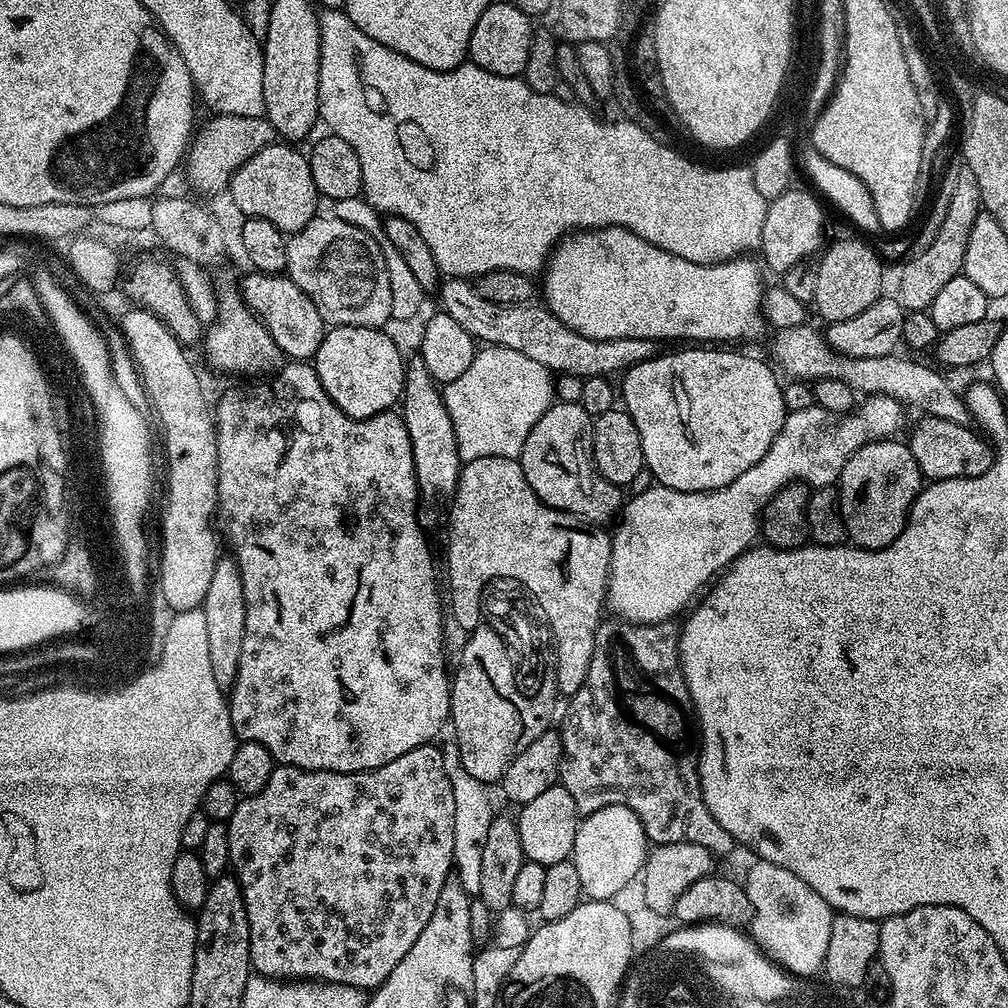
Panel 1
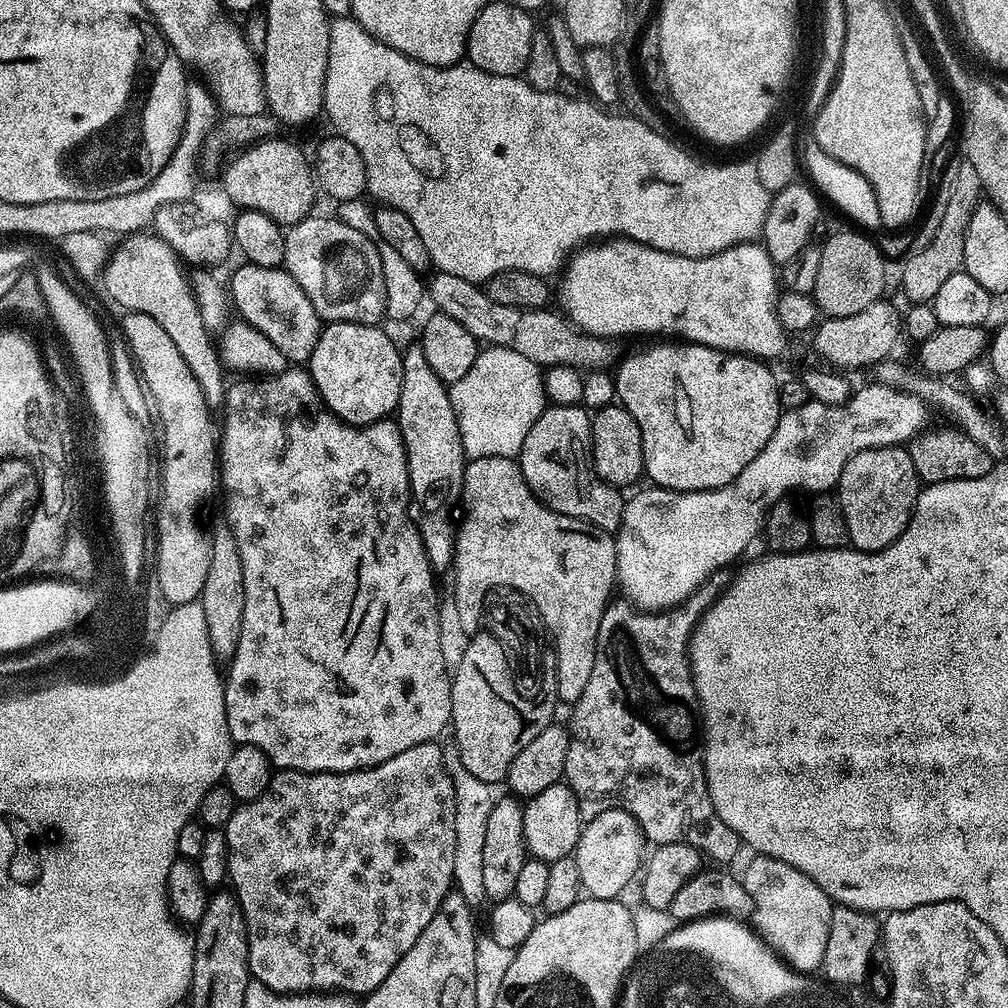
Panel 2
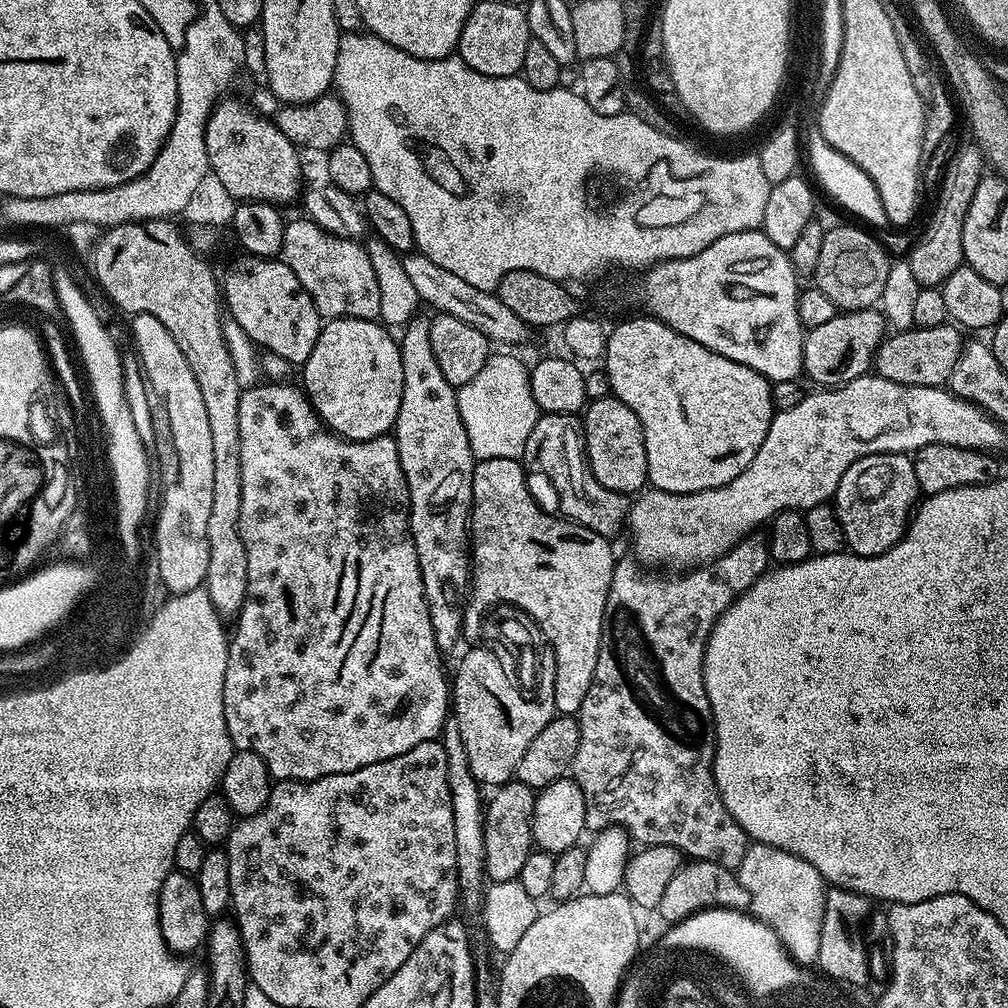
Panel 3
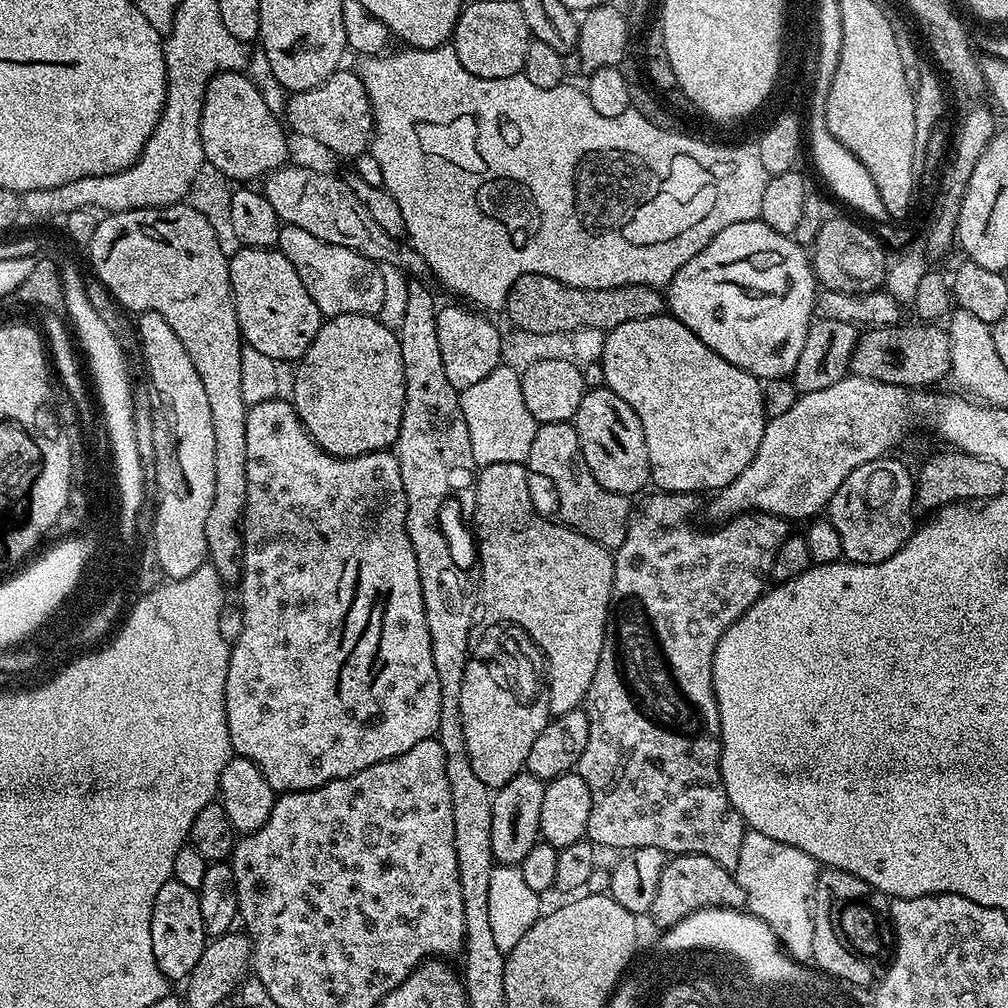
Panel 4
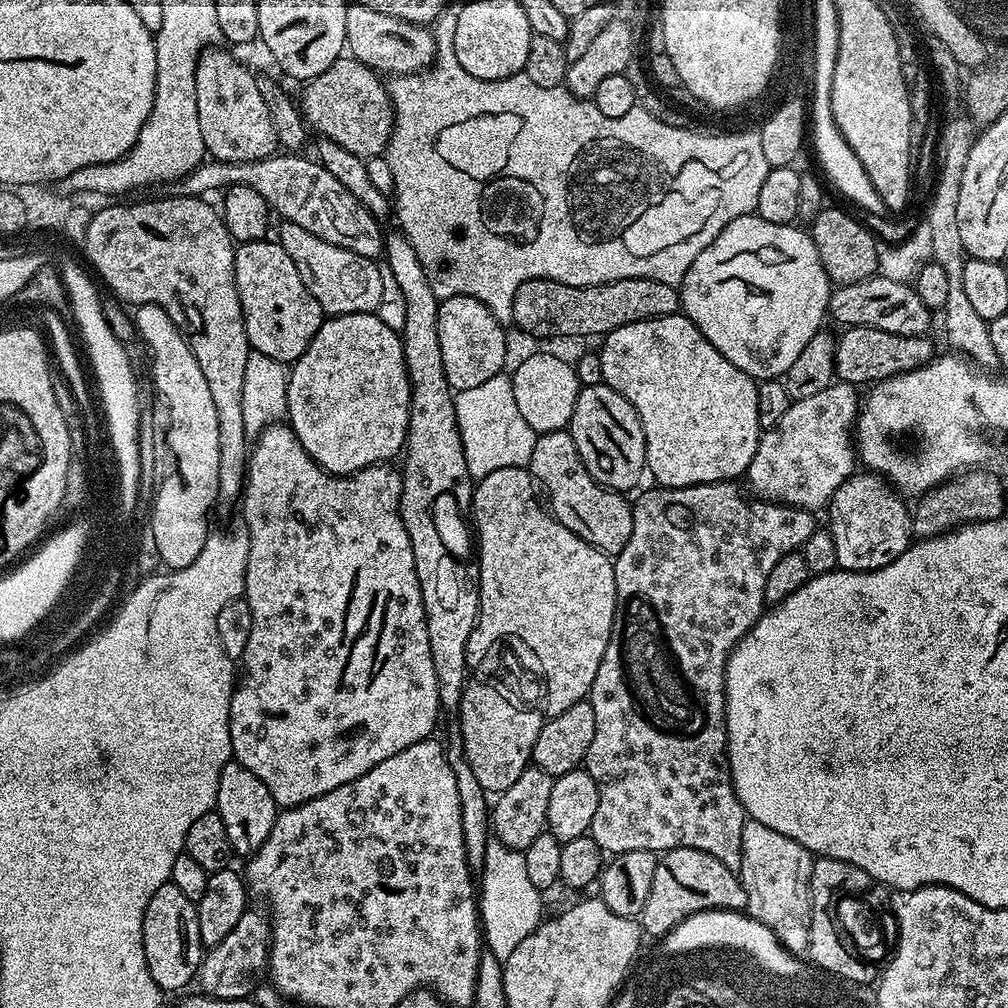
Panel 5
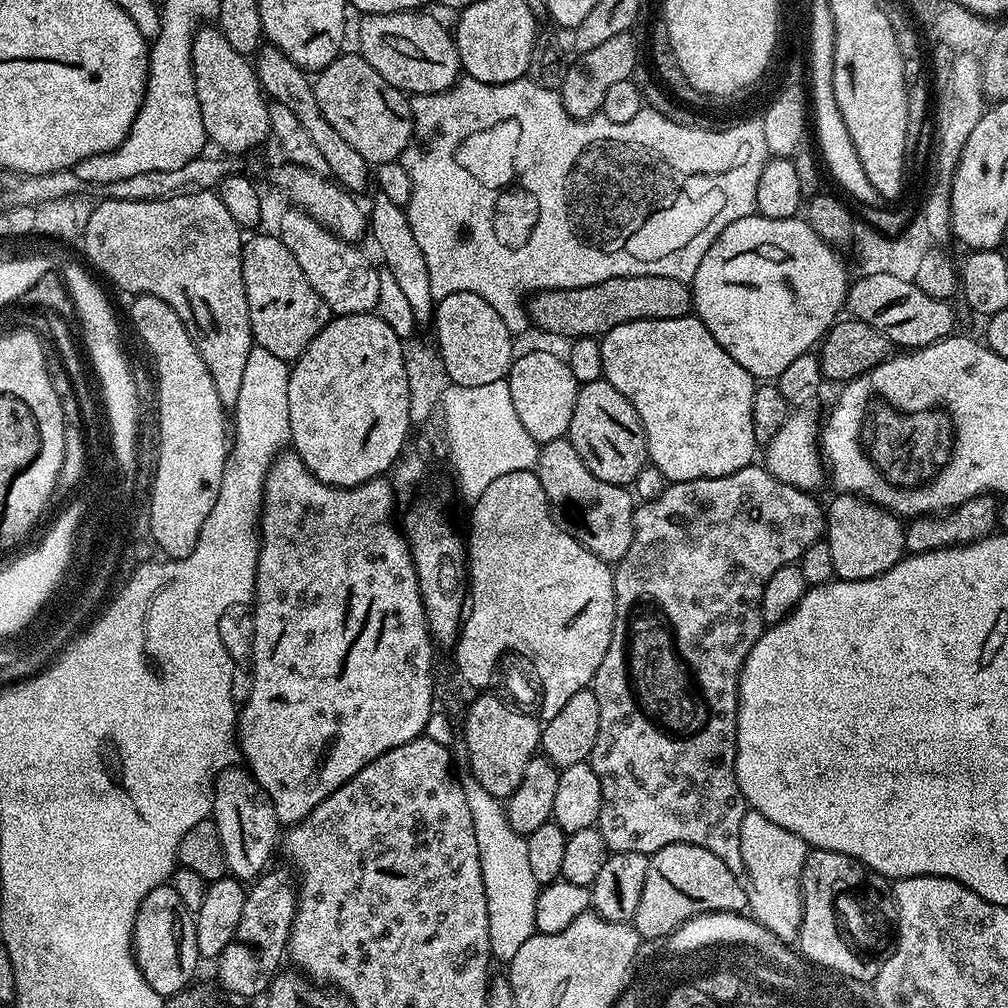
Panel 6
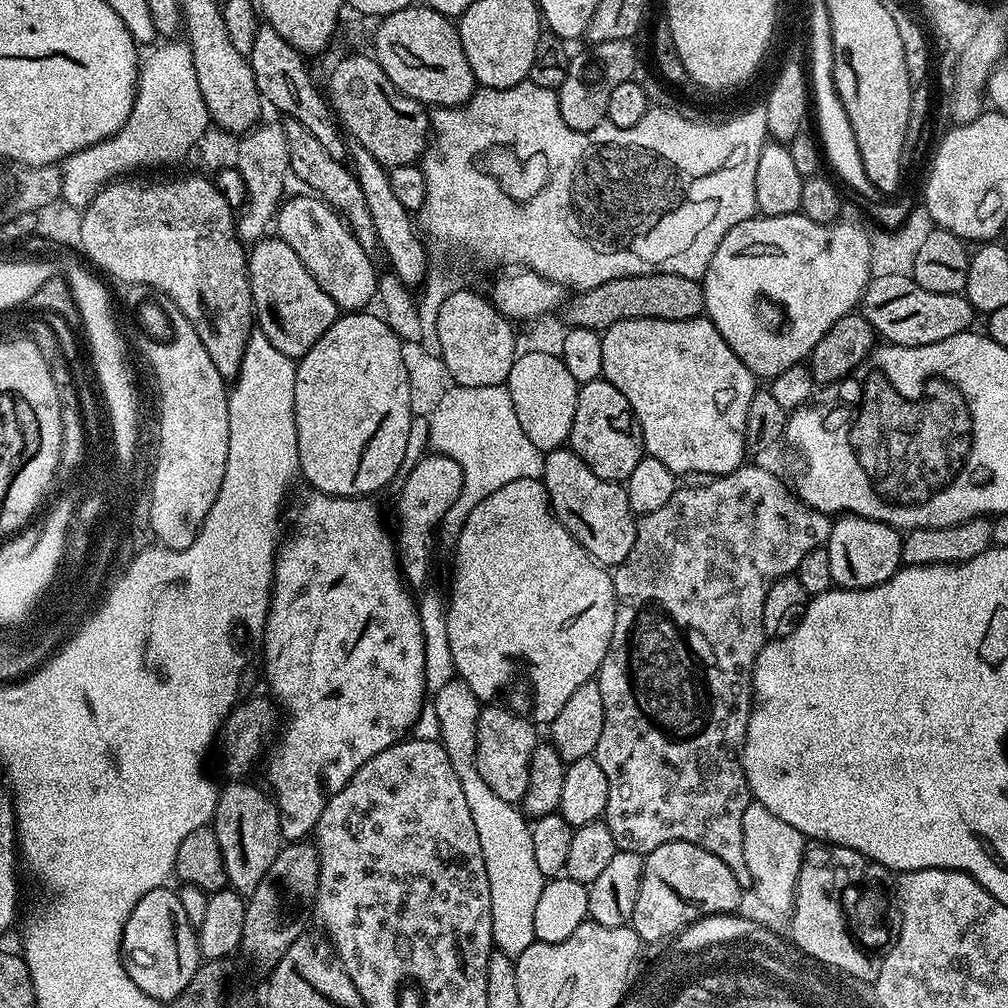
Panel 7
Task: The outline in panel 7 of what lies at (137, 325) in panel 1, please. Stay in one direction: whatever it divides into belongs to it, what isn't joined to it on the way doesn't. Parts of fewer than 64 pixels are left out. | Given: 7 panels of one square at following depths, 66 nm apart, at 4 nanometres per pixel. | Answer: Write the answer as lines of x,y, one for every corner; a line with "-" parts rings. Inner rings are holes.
173,310
170,314
172,320
172,328
176,328
176,340
168,343
168,348
158,350
149,347
148,360
152,363
152,372
156,375
156,384
160,387
160,430
158,429
158,439
156,441
155,467
151,476
151,494
150,498
150,524
154,537
163,547
182,549
190,546
190,542
194,542
194,538
198,534
198,530
204,525
205,518
210,514
210,506
214,506
214,498
218,498
218,490
222,486
222,478
226,474
226,454
228,453
228,443
230,442
230,422
228,421
228,393
226,382
218,370
214,367
214,362
210,362
210,354
206,354
206,346
202,342
202,338
198,338
198,334
194,330
194,326
190,326
188,319
182,313

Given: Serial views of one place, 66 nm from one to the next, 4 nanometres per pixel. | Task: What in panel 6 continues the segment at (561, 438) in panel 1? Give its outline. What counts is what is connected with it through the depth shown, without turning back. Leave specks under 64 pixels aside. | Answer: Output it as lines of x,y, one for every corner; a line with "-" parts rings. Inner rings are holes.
566,438
540,444
534,471
538,482
542,482
542,490
548,499
548,510
552,514
553,522
562,530
566,530
566,534
573,536
579,544
589,548
598,558
609,562
620,561
626,550
630,550
630,542
636,529
632,517
634,503
632,504
632,496
628,493
629,489
619,484
602,482
602,478
595,476
586,466
586,462
582,462
578,450
574,450
574,446

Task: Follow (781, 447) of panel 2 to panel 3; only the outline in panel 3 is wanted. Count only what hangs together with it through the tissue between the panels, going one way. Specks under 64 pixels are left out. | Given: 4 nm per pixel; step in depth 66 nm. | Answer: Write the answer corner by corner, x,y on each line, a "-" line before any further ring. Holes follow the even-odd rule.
869,374
867,376
859,376
854,378
848,384
843,386
828,386
823,390
812,390
816,392
804,394
801,401
796,406
790,409
782,409
773,415
770,422
770,430
766,430
766,438
762,442
762,446
758,450
758,454
754,454
754,462
750,462
750,466
746,466
746,470
742,470
742,474
738,474
738,478
734,478
726,486
718,486
710,490
702,490
701,492
663,492
657,488
644,490
639,493
631,501
628,510
627,531
632,531
632,540
636,543
635,559
641,565
649,566
648,564
665,564
665,569
668,570
691,570
699,568
701,564
708,564
712,560
718,559
720,556
728,555
728,552
733,546
743,540
745,536
751,536
757,531
759,524
767,525
772,517
777,516
780,512
789,510
807,510
831,501
838,490
838,482
842,482
842,474
846,474
846,470
850,470
852,463
858,458
866,458
870,454
878,454
879,452
902,452
905,454
915,454
922,446
930,446
931,444
945,444
946,446
958,446
959,448
977,448
980,452
991,453
992,448
1000,448
1004,444
1005,429
1001,423
993,419
981,407
977,407
969,400
964,400
960,396
956,396
947,387
927,388
926,386
910,386
909,384
899,384
898,382
890,382
886,378

